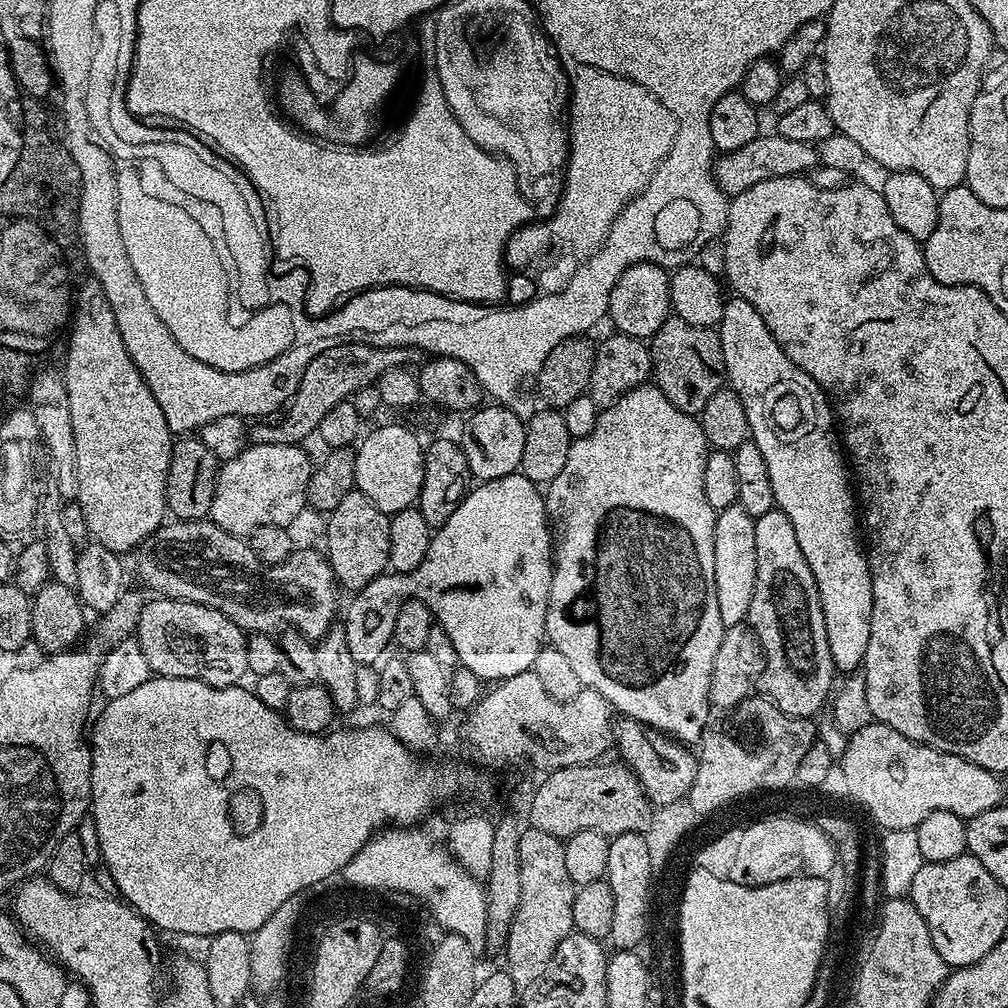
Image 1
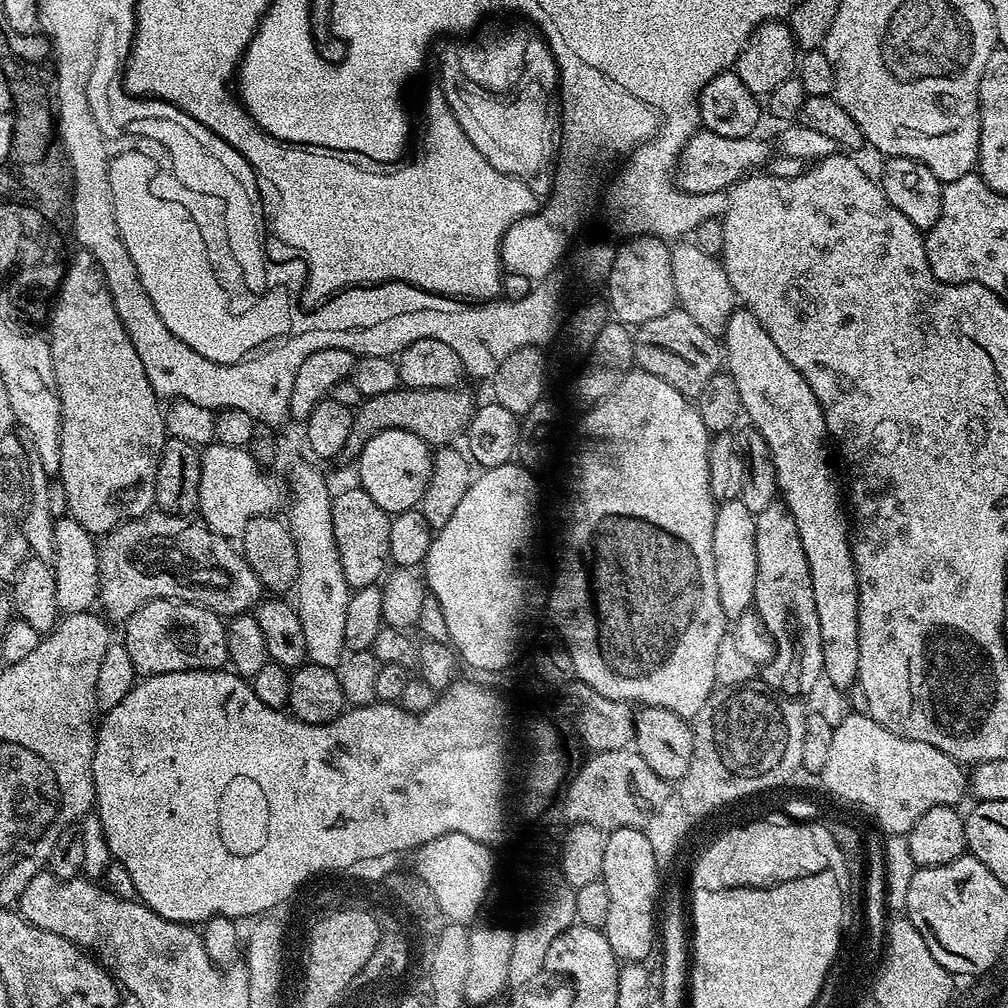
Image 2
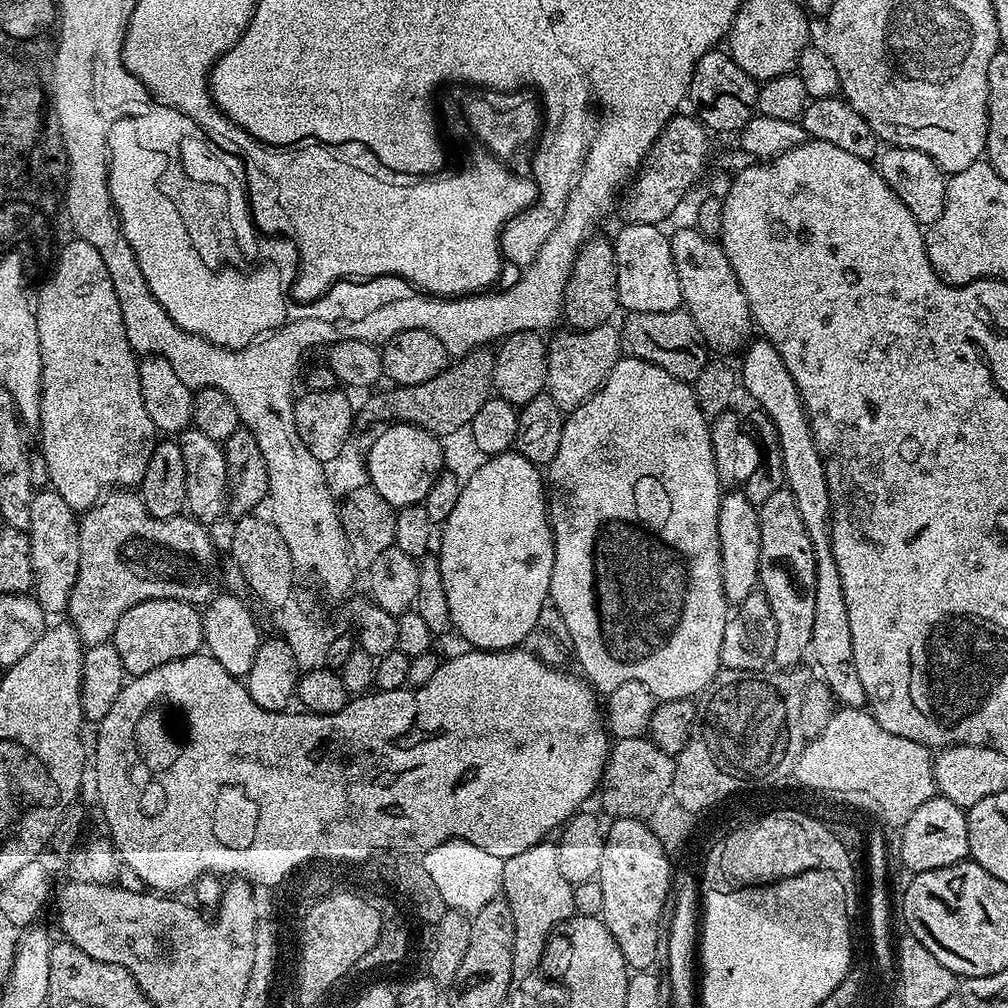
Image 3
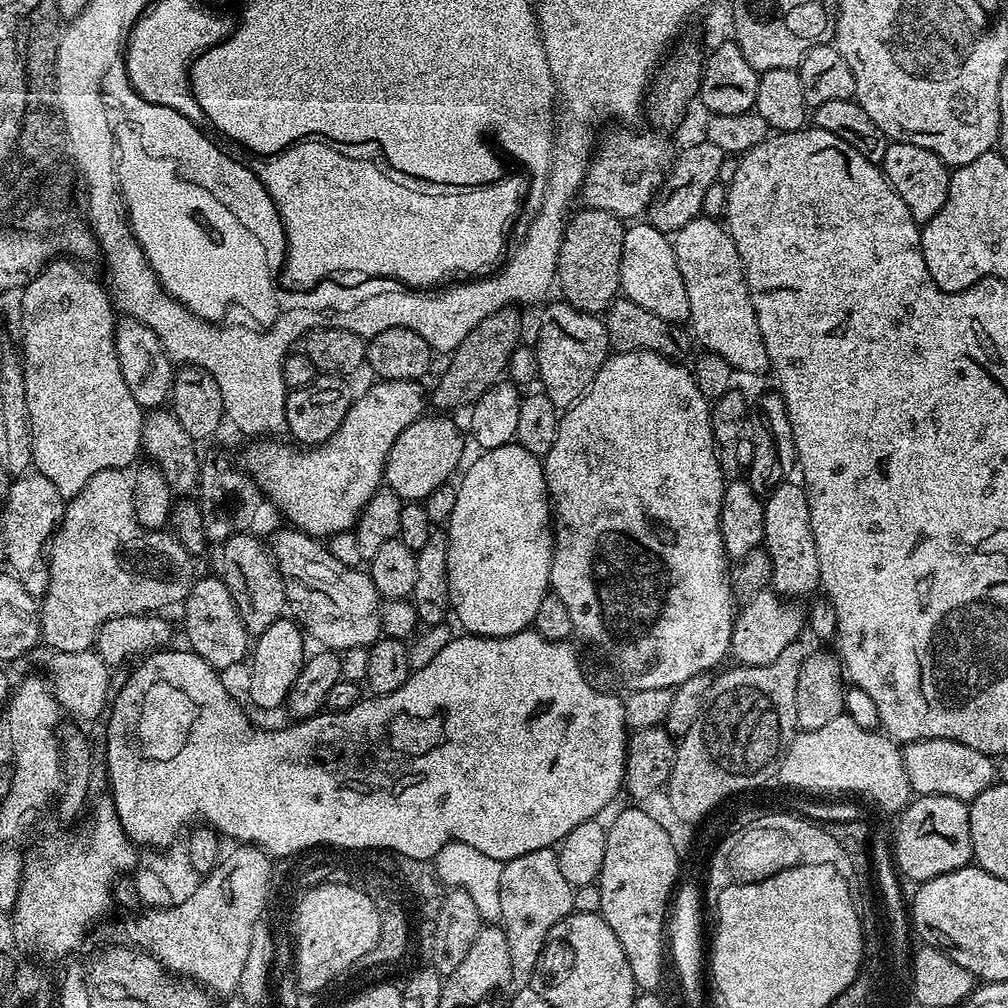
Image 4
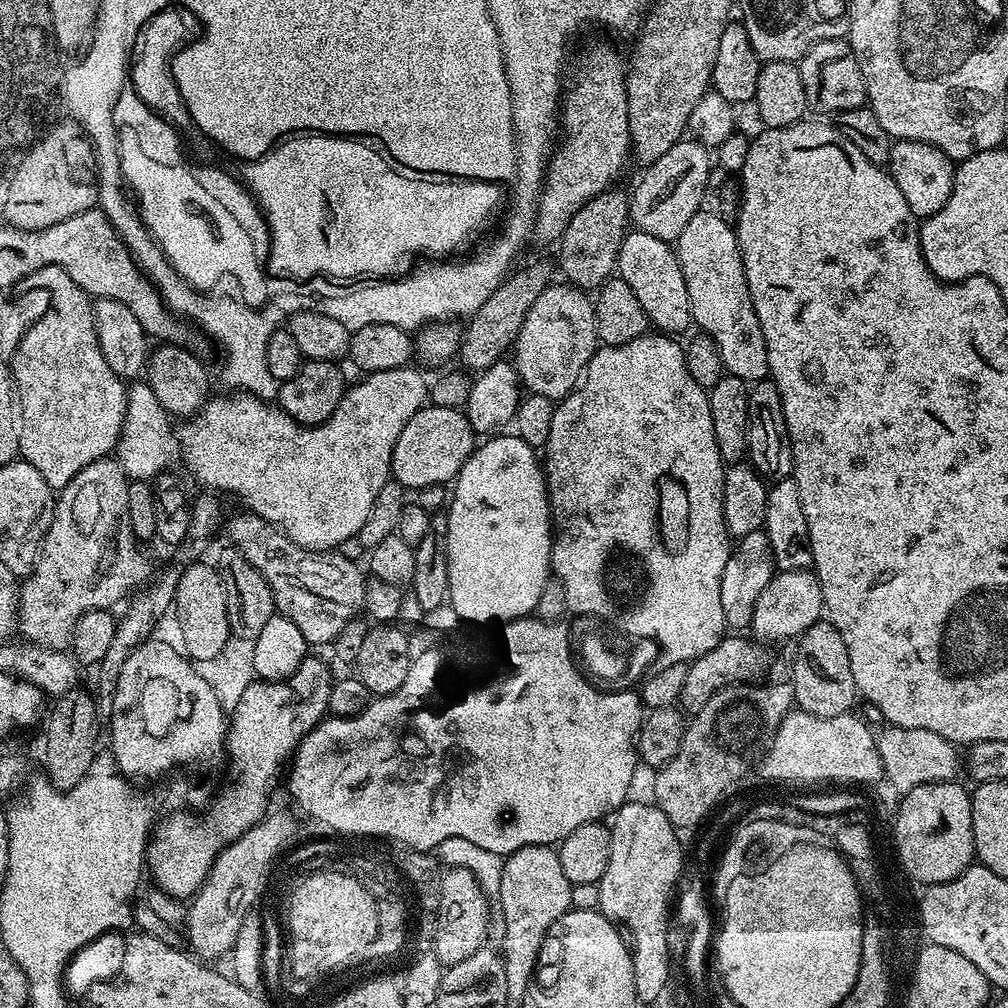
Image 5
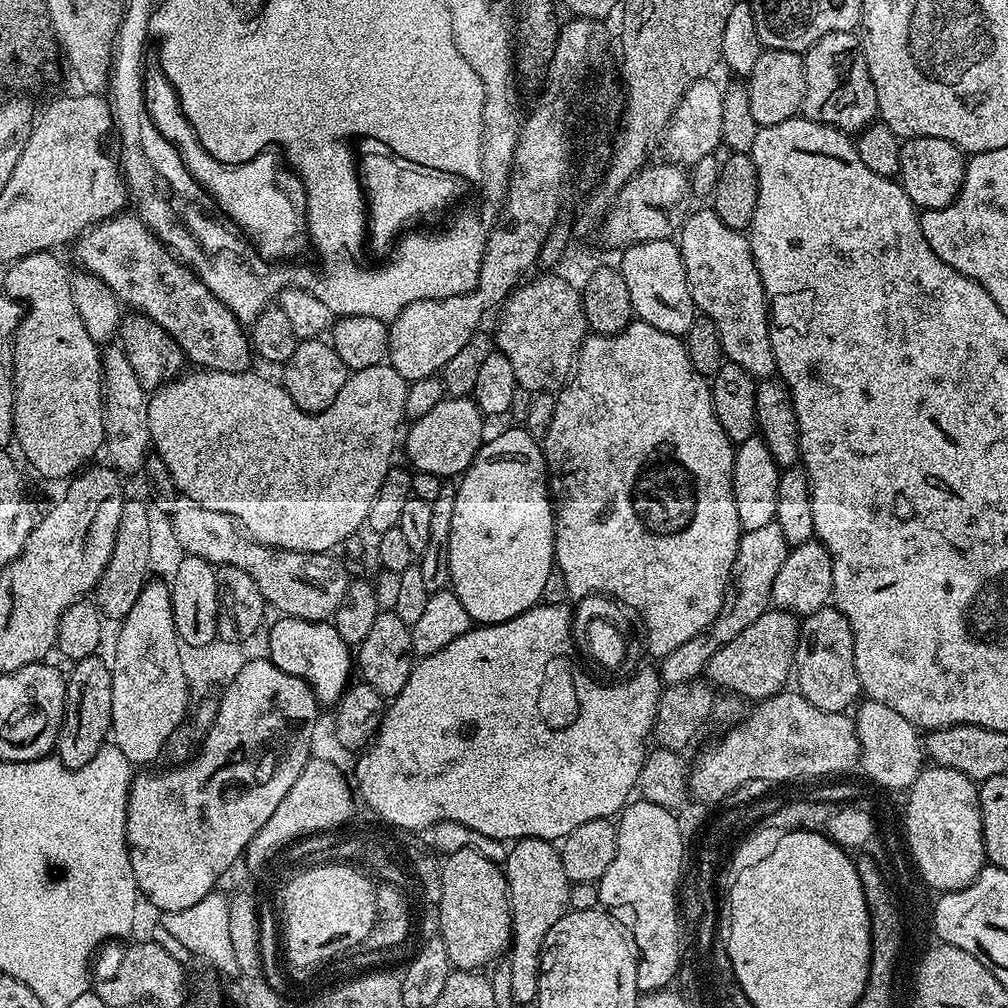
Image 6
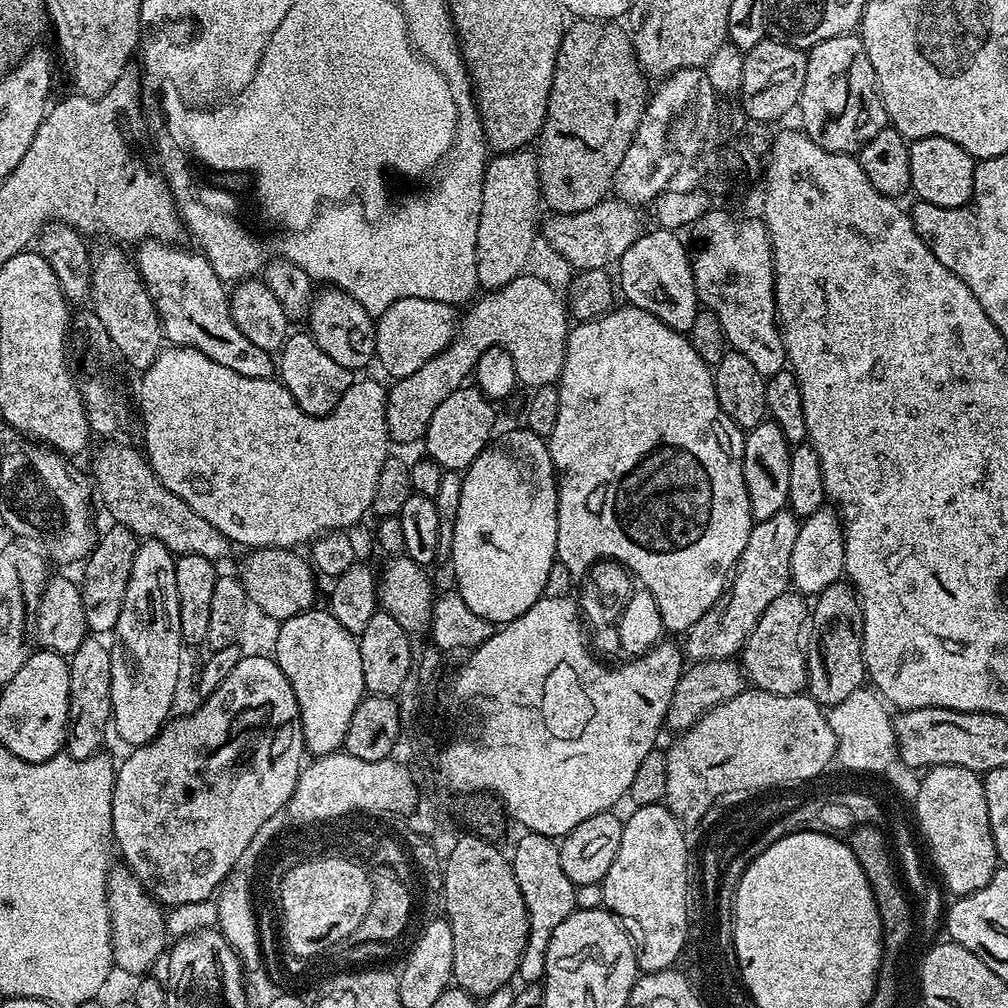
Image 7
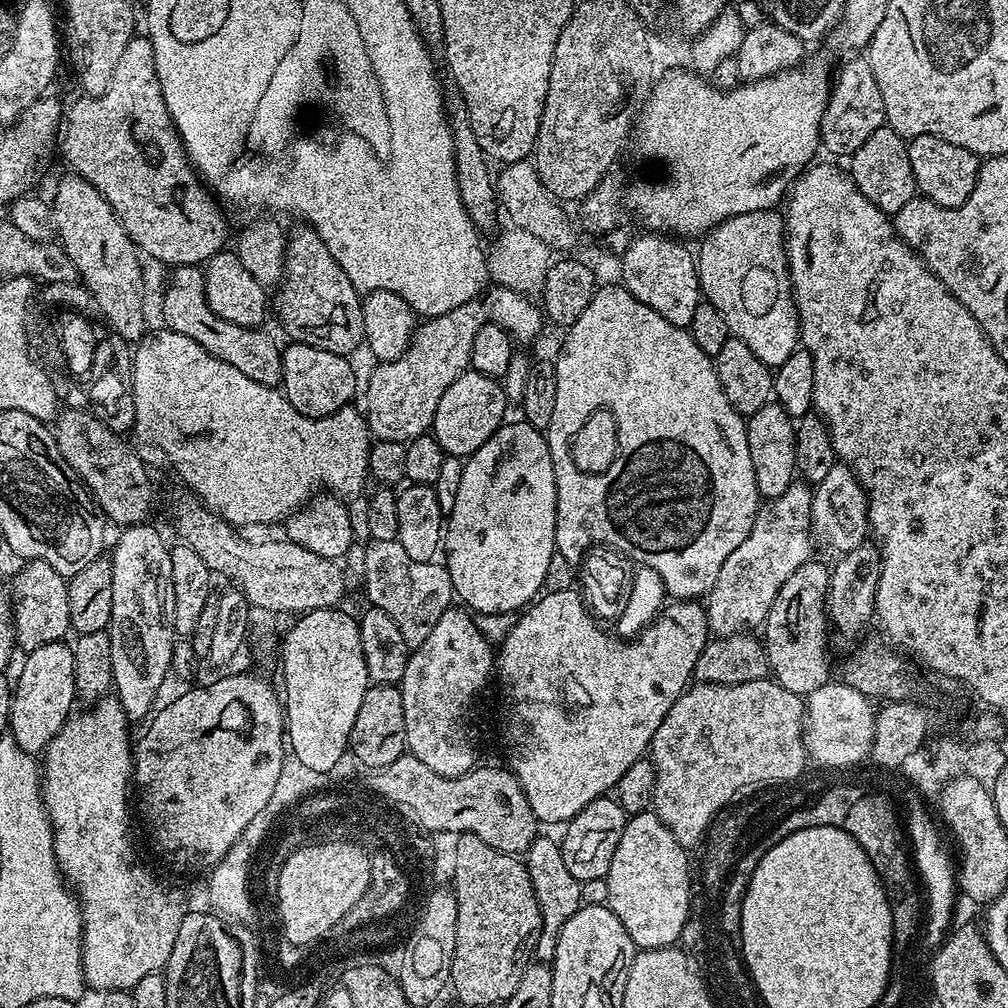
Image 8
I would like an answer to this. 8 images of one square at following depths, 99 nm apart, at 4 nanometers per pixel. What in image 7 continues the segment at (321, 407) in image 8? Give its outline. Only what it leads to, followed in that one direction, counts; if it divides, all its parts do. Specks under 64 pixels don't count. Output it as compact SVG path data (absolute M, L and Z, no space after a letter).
M293 331L284 345L280 347L278 353L278 379L286 390L298 402L298 406L306 414L311 416L324 416L346 394L346 390L351 386L354 376L346 366L338 366L322 346L307 331Z

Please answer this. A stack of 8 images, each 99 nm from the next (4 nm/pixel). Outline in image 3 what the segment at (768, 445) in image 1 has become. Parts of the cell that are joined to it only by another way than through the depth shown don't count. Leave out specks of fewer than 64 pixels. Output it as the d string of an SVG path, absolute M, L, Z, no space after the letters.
M763 338L753 339L743 349L743 356L744 361L738 364L738 376L742 381L743 391L745 388L756 399L755 407L768 415L778 430L778 442L784 467L784 483L794 494L794 502L798 502L798 511L802 514L802 523L806 526L806 534L810 534L810 546L814 546L816 585L814 586L814 634L810 649L811 659L816 659L816 664L820 667L819 679L835 694L837 701L843 707L864 708L868 699L866 690L862 690L862 681L858 679L858 670L854 666L854 645L850 639L850 614L846 614L846 598L842 596L842 578L838 578L838 566L834 566L832 503L828 493L824 463L812 437L812 431L808 425L808 415L804 413L804 403L798 394L798 386L794 386L794 378L790 378L790 370L786 370L786 362L782 362L782 354L778 354L778 350L774 350L771 342Z

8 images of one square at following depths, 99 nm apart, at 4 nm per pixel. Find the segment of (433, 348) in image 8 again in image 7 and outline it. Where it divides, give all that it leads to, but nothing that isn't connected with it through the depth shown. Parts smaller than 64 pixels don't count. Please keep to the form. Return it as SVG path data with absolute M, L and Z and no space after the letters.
M521 274L501 288L493 288L483 293L484 297L473 299L467 305L468 313L461 315L458 320L456 335L438 355L430 358L426 366L414 370L406 378L396 380L388 388L388 401L386 402L386 426L389 437L400 444L412 444L423 441L426 430L430 426L430 418L434 418L434 410L454 394L454 390L465 387L464 380L473 375L476 363L480 355L488 348L501 348L514 358L514 370L516 379L521 385L524 384L528 390L547 388L555 385L560 378L560 371L564 365L564 355L568 345L568 334L564 330L564 313L560 307L560 301L553 296L548 288L545 288L542 280L533 274Z

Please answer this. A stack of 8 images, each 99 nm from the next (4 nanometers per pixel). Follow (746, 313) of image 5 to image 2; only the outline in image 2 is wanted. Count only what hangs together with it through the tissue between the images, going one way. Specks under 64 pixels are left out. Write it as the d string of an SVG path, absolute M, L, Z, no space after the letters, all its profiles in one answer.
M676 242L671 245L670 270L674 274L674 290L679 308L702 330L711 336L719 337L723 333L730 314L738 307L736 292L730 286L730 278L726 278L723 263L717 257L706 254L694 242Z

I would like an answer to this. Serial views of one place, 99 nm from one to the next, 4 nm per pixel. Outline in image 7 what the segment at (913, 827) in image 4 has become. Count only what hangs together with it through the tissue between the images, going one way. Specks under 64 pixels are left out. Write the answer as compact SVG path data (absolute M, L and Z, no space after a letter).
M953 764L929 768L919 777L915 798L914 824L928 843L935 875L944 879L943 887L948 887L953 892L951 895L959 898L986 886L997 870L998 861L981 773Z

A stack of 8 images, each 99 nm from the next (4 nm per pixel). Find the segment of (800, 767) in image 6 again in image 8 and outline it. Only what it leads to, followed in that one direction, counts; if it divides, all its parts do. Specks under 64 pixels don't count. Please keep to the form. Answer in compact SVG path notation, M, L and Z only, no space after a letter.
M771 678L741 684L693 683L670 706L662 726L652 739L650 759L654 766L654 794L651 811L664 823L666 830L682 834L682 804L688 798L708 798L708 814L719 808L729 797L766 779L784 779L799 772L801 745L799 730L804 727L805 701L798 694L790 694Z

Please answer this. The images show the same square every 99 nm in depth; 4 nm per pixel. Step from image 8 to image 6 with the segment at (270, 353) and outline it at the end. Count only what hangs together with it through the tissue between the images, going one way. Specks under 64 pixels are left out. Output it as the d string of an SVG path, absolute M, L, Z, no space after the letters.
M121 214L103 220L101 224L83 232L75 241L76 256L80 259L79 267L83 271L96 276L120 301L129 309L139 309L148 319L154 321L162 330L168 332L170 338L183 350L185 357L192 360L193 365L204 370L219 372L247 372L254 353L250 347L249 337L236 316L218 298L211 293L200 280L199 275L191 267L181 264L179 260L164 246L164 244L147 228L136 214Z

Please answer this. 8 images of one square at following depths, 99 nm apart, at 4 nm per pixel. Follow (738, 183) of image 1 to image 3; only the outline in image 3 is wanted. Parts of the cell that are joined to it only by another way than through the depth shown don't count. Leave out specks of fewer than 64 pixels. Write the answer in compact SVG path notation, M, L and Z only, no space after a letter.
M691 118L688 122L675 120L649 160L649 169L645 169L640 184L632 190L632 196L619 203L621 221L624 224L663 225L663 220L679 206L684 191L691 186L691 172L696 176L703 174L708 164L708 142L710 136L702 130L699 119Z

